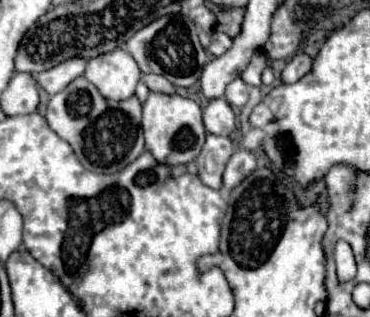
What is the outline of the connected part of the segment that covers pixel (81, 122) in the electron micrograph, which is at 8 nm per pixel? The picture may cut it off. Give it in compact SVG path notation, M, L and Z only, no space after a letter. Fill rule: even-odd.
M84 77L74 79L64 91L48 101L46 121L50 129L70 143L80 163L94 173L116 173L138 159L144 151L144 135L140 127L142 105L136 97L126 101L104 99L98 89Z

